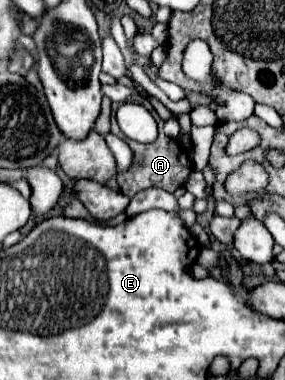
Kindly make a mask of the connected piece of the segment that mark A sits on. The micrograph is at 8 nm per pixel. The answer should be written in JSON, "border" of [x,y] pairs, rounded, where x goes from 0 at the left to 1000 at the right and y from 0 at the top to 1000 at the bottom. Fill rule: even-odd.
{"border":[[[474,247],[474,263],[495,268],[495,274],[530,295],[533,305],[551,318],[558,353],[551,368],[530,374],[530,379],[495,379],[495,374],[474,374],[474,368],[446,363],[446,358],[418,342],[418,329],[411,316],[404,316],[404,295],[411,295],[411,284],[418,284],[421,274],[393,271],[389,347],[396,347],[404,358],[432,363],[432,368],[460,384],[460,395],[467,395],[467,405],[474,405],[474,421],[481,421],[481,426],[474,426],[481,437],[460,437],[460,447],[439,447],[439,453],[411,458],[418,500],[425,500],[432,511],[446,511],[446,516],[474,516],[481,505],[495,505],[495,500],[509,500],[509,495],[530,495],[530,489],[544,489],[544,495],[572,495],[572,500],[586,500],[586,505],[614,505],[621,495],[635,495],[635,489],[656,479],[663,453],[670,453],[670,442],[677,442],[677,437],[670,437],[670,421],[663,421],[656,400],[642,395],[642,384],[635,384],[621,368],[600,368],[593,358],[572,353],[572,316],[554,305],[551,295],[537,289],[537,279],[516,258],[495,258],[495,253]],[[628,400],[635,400],[635,405],[628,405]]]}

